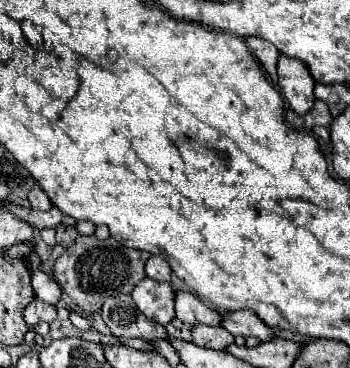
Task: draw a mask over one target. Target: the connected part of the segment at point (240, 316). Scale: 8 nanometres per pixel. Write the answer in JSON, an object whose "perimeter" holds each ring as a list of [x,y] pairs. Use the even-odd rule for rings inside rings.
{"perimeter":[[[231,311],[223,313],[221,317],[221,327],[227,329],[233,337],[243,335],[243,337],[257,337],[261,341],[273,339],[273,331],[253,313],[253,311]]]}

